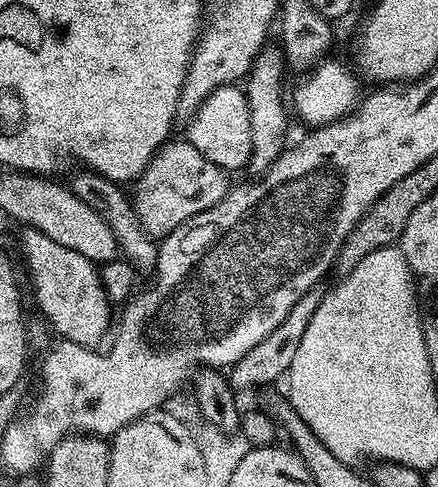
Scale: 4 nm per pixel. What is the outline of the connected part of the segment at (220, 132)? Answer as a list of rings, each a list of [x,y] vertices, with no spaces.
[[[225,84],[216,88],[199,106],[192,120],[188,121],[187,139],[207,162],[224,168],[233,174],[236,168],[244,169],[251,158],[251,114],[244,91],[237,84]]]

